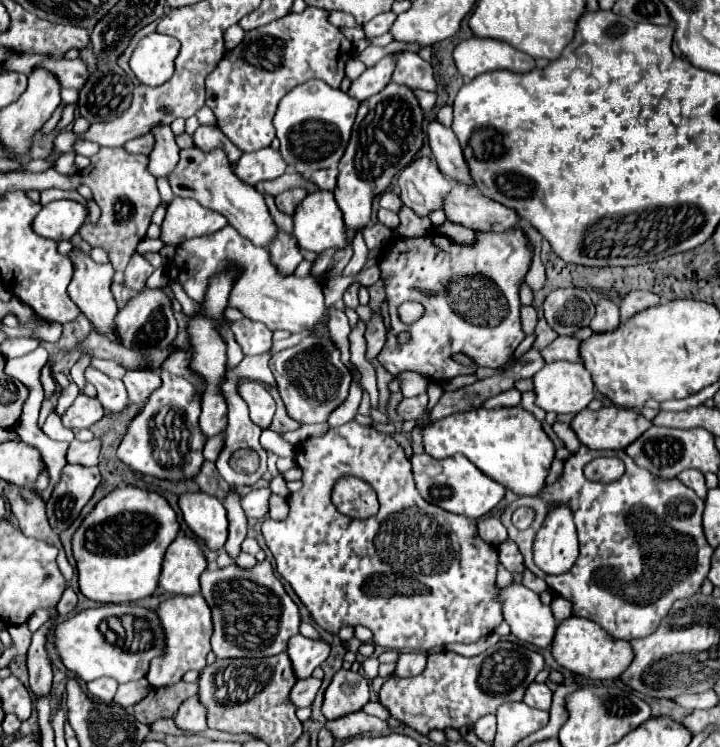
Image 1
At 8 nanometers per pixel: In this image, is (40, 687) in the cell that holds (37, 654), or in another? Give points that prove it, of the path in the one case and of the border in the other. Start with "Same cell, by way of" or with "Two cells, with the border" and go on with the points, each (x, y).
Same cell, by way of (44, 674)

